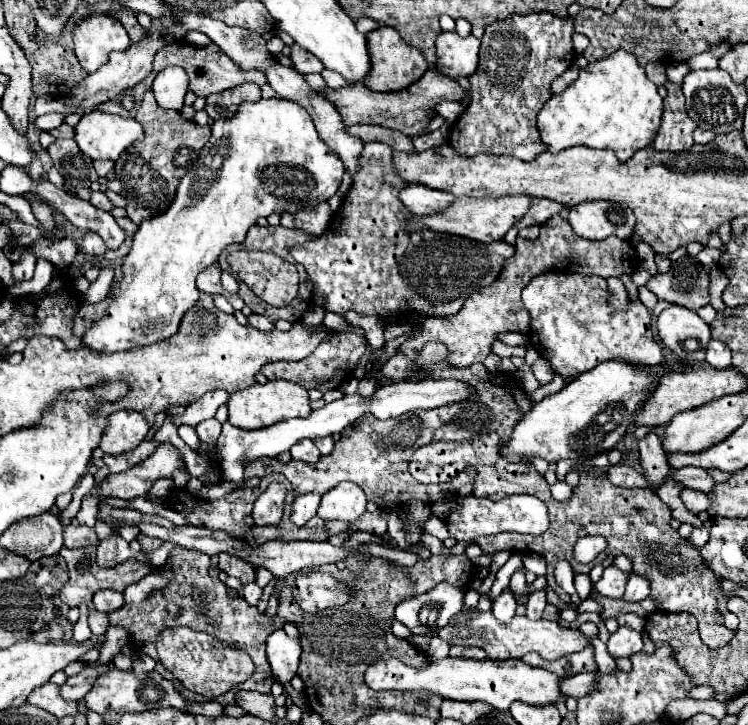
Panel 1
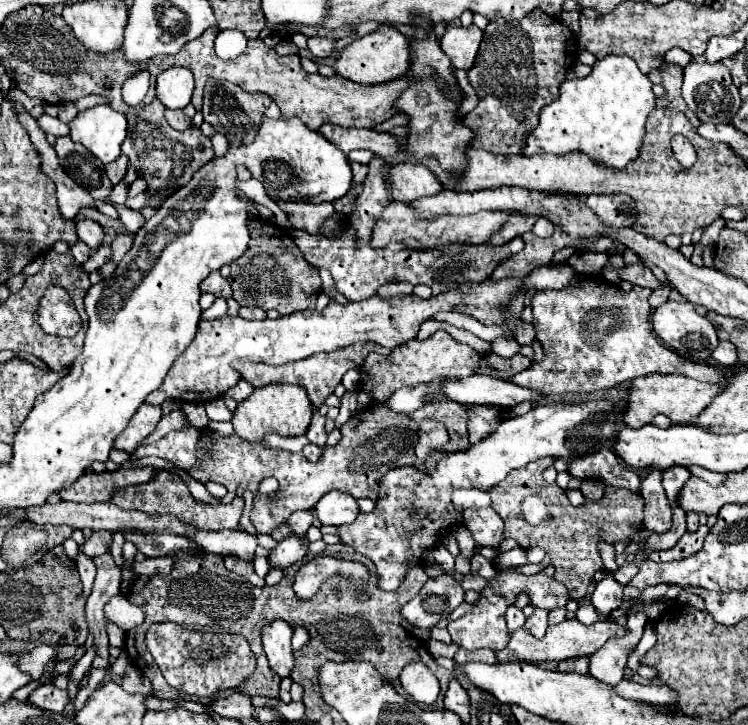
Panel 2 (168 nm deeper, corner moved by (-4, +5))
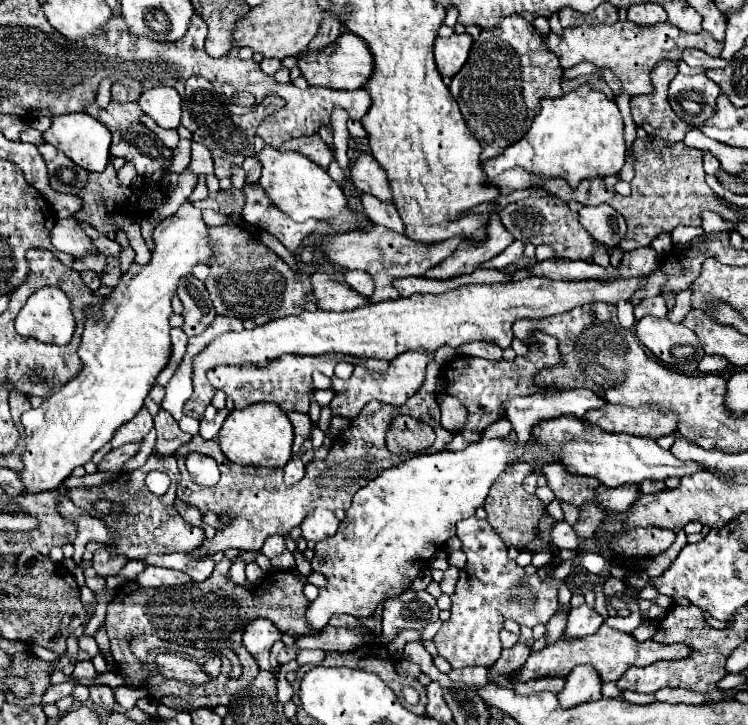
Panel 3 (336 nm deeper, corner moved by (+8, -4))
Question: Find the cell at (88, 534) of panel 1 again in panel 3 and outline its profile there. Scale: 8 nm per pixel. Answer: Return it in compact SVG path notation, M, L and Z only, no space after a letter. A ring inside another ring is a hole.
M104 546L102 548L98 548L96 552L94 552L94 558L92 558L92 568L94 568L94 572L98 574L98 576L116 576L124 566L126 566L126 562L128 562L128 558L126 556L120 556L120 554L116 554L116 556L112 556Z

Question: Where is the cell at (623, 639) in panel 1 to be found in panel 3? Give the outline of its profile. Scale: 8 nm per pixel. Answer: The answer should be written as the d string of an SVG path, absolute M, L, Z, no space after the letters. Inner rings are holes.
M590 664L576 666L566 676L566 686L558 694L562 708L572 708L576 704L598 700L598 698L602 698L602 680L596 668L590 668Z

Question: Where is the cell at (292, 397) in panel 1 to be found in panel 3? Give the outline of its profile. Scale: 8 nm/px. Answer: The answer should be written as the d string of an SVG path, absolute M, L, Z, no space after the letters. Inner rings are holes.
M252 404L242 410L232 410L218 432L218 444L228 460L236 464L258 464L282 468L292 458L294 428L288 414L278 404Z

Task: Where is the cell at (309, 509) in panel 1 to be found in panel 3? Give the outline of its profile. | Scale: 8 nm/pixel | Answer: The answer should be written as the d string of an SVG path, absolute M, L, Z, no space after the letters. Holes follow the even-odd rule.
M270 536L266 542L264 542L264 546L262 546L262 554L266 556L266 558L274 558L274 556L278 556L278 554L282 554L286 550L286 536Z

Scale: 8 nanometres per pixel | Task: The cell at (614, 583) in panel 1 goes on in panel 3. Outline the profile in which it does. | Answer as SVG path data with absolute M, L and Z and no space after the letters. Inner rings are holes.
M582 604L578 608L570 610L568 624L566 624L566 636L568 638L580 638L580 636L590 636L602 626L604 618L596 612L594 606Z

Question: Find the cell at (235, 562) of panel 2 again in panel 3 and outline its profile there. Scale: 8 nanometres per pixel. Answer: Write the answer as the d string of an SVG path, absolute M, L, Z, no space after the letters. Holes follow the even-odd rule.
M238 560L232 564L230 568L230 578L234 580L234 584L238 586L246 586L246 576L244 576L244 560Z

